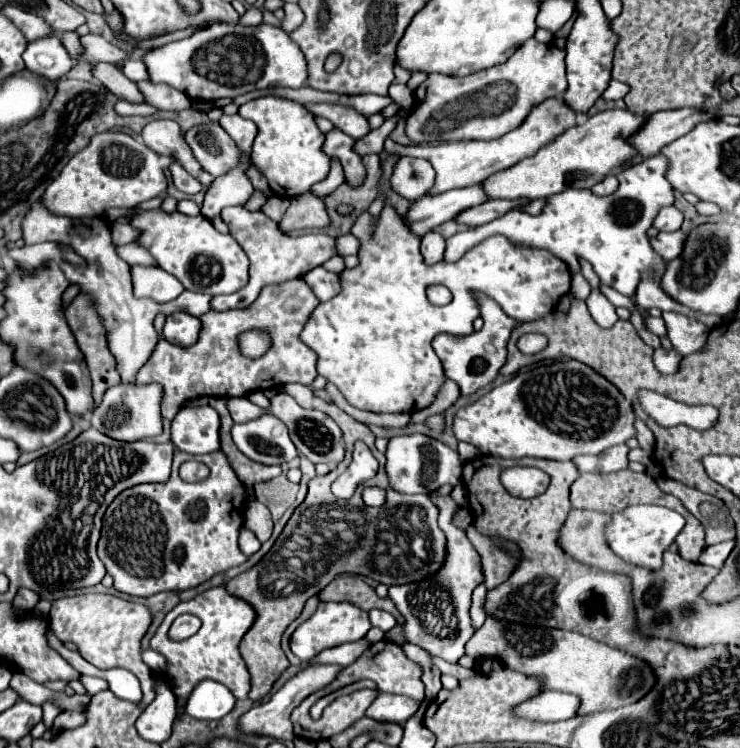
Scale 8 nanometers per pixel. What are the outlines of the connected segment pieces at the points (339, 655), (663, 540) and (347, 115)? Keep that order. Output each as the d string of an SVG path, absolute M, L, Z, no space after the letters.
M361 639L357 643L347 643L347 645L341 645L341 647L335 647L335 649L327 649L327 651L321 651L319 657L315 657L311 661L311 665L319 665L319 663L339 663L339 665L351 665L351 659L355 659L359 653L363 653L365 649L369 647L369 641L367 639Z
M633 505L611 515L611 523L607 525L605 535L607 535L609 547L625 561L647 567L647 569L659 569L663 551L675 541L683 525L685 525L685 519L667 507Z
M303 103L303 107L309 109L309 111L313 111L319 117L329 119L335 127L339 127L341 131L345 131L353 139L361 139L363 135L367 135L371 131L367 117L363 117L361 113L357 113L353 107L347 107L347 105L333 107L329 103L325 103L325 105L319 103L317 107L313 103Z

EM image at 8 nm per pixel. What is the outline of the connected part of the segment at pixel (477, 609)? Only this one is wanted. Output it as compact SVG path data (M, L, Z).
M479 585L475 591L473 591L473 605L471 605L471 617L475 619L475 627L483 625L483 619L487 617L487 611L485 611L485 595L487 595L487 589L485 585Z

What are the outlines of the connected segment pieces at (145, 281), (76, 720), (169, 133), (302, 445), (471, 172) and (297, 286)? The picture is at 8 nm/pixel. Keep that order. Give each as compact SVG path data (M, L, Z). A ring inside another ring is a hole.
M135 265L131 269L131 277L133 277L133 293L137 297L149 297L157 303L173 301L185 291L183 285L161 267L153 269L153 267Z
M69 713L69 715L59 715L55 719L55 729L63 731L63 729L75 729L81 727L85 723L85 713Z
M169 119L151 121L149 125L145 125L141 137L149 149L153 149L157 155L175 159L201 185L207 187L213 181L213 177L207 175L207 171L203 171L203 167L199 167L199 163L195 163L191 149L187 147L187 143L183 143L183 131L175 121L169 121Z
M277 393L271 399L271 413L275 417L279 417L287 427L289 427L289 435L291 441L295 443L297 451L307 457L313 463L331 463L337 465L343 461L345 457L345 447L343 447L343 433L339 429L339 425L323 411L315 411L315 409L303 409L291 395L287 393Z
M547 99L539 107L535 107L535 111L531 111L531 115L527 115L523 125L519 125L515 131L509 131L507 135L503 135L499 139L451 141L451 143L439 143L435 147L433 145L409 145L409 147L395 145L395 149L391 149L391 151L397 151L399 155L413 155L413 157L427 159L433 165L437 177L435 177L435 185L425 195L439 195L449 189L461 189L461 187L471 187L475 183L481 183L489 175L519 163L519 159L531 157L535 151L539 151L539 147L547 145L547 141L553 141L557 135L561 135L565 129L569 129L573 125L577 125L575 111L565 107L565 103L561 99Z
M291 279L279 285L267 285L263 287L259 299L255 299L255 303L247 309L231 309L231 311L209 311L205 315L201 315L201 333L199 333L199 341L191 347L179 347L173 345L165 339L159 341L159 347L155 347L151 359L147 361L147 365L143 367L143 371L139 371L137 375L137 383L145 385L145 383L159 383L163 387L163 407L161 407L161 415L165 419L173 419L175 413L193 399L199 397L245 397L251 391L265 391L265 389L275 389L281 387L285 383L301 383L301 385L311 385L313 379L317 377L317 355L313 349L309 349L303 341L301 341L301 331L309 319L309 315L313 313L313 309L319 305L319 299L315 297L313 289L305 283L305 279ZM245 331L265 331L267 335L273 335L273 345L267 349L267 353L263 353L257 359L245 357L239 349L239 335Z

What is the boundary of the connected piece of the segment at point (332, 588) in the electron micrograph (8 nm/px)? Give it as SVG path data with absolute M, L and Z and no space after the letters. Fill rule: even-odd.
M341 575L337 579L333 579L321 593L319 593L321 601L347 601L357 605L363 611L371 611L371 609L385 609L389 613L395 615L395 619L401 623L403 617L399 615L399 611L395 611L395 605L391 603L391 599L381 599L377 597L375 589L369 587L365 581L361 581L355 575Z

